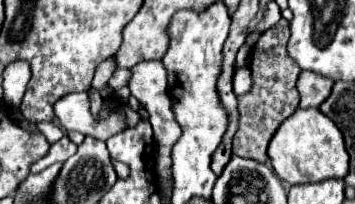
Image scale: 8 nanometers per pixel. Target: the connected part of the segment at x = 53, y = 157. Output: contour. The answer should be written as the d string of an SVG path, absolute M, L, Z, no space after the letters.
M64 135L59 141L50 145L48 153L43 158L31 165L31 173L37 173L37 171L41 171L41 169L45 169L53 163L64 163L76 153L76 150L77 145L67 135Z

